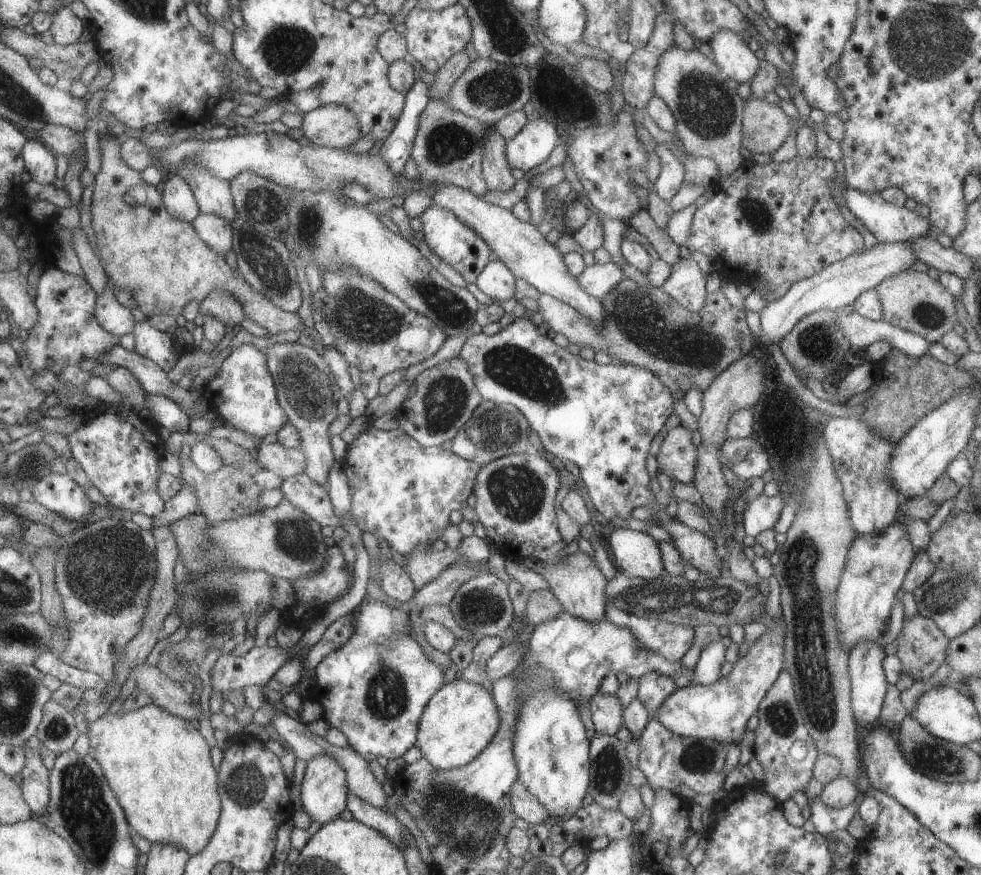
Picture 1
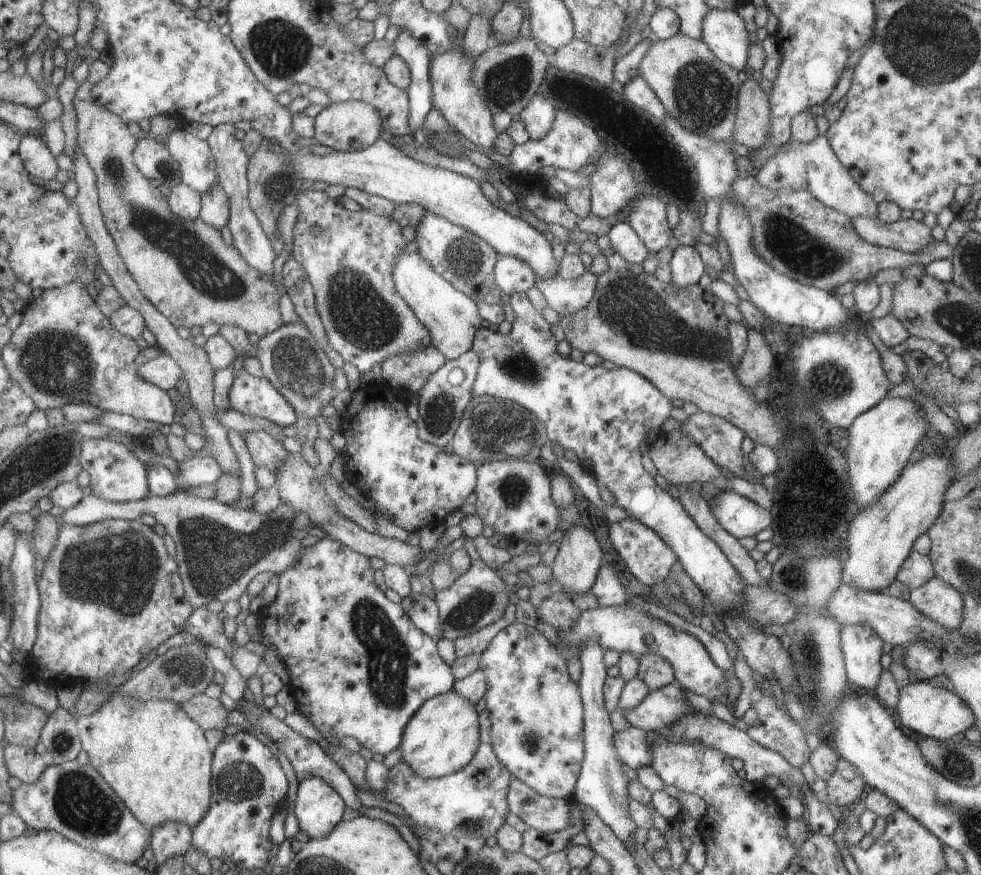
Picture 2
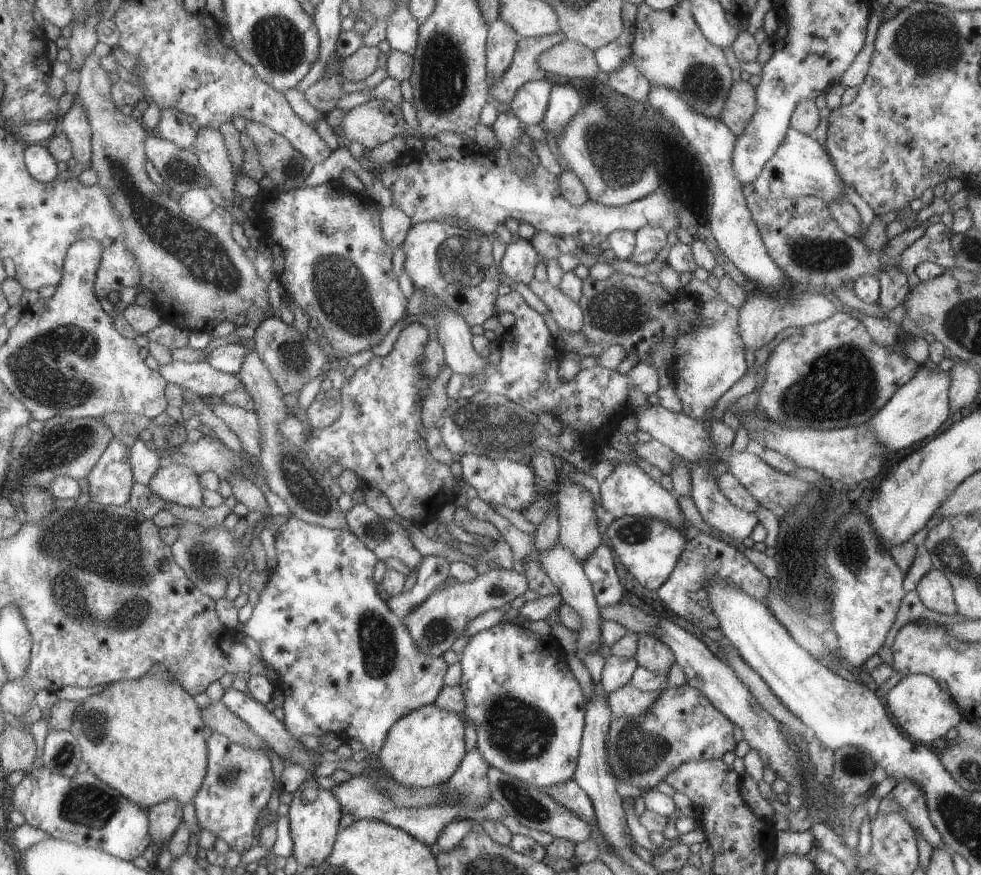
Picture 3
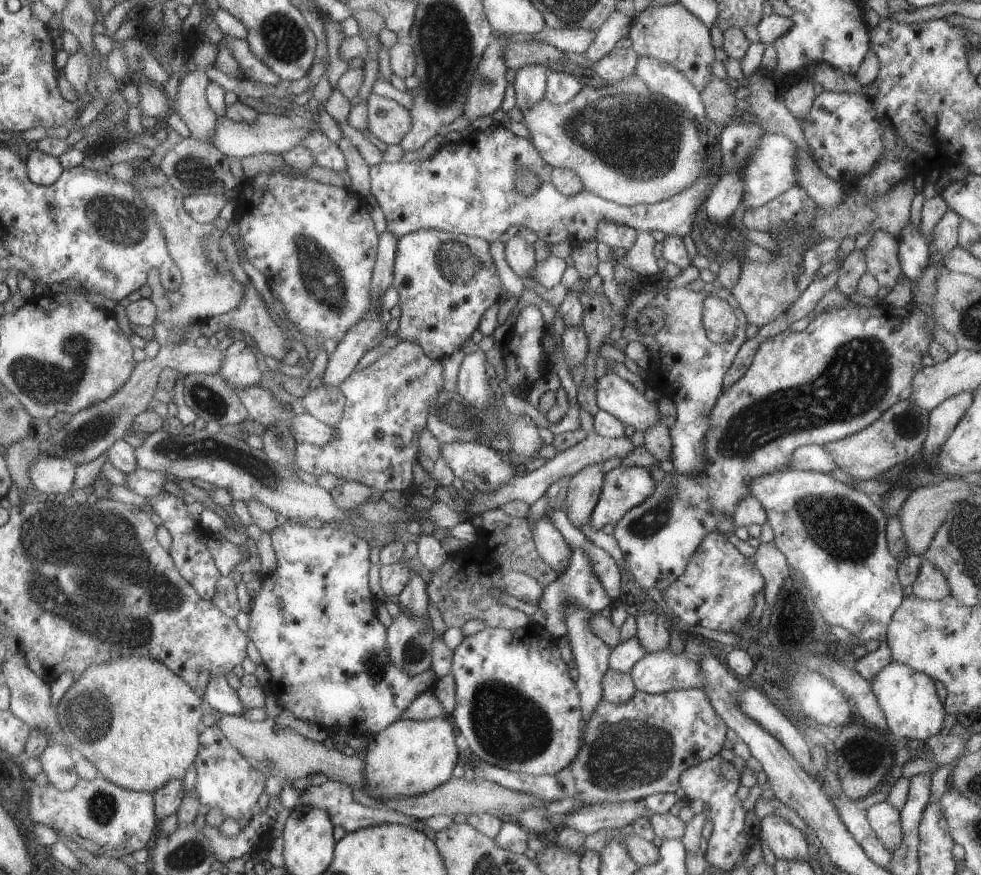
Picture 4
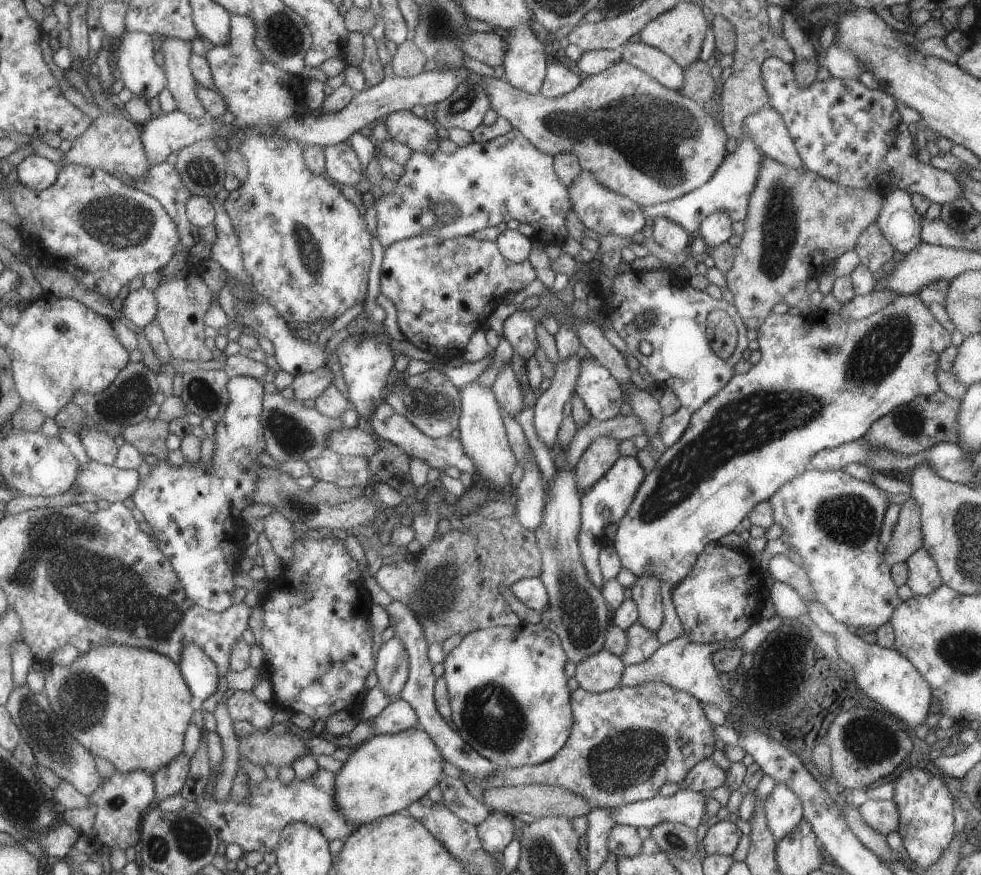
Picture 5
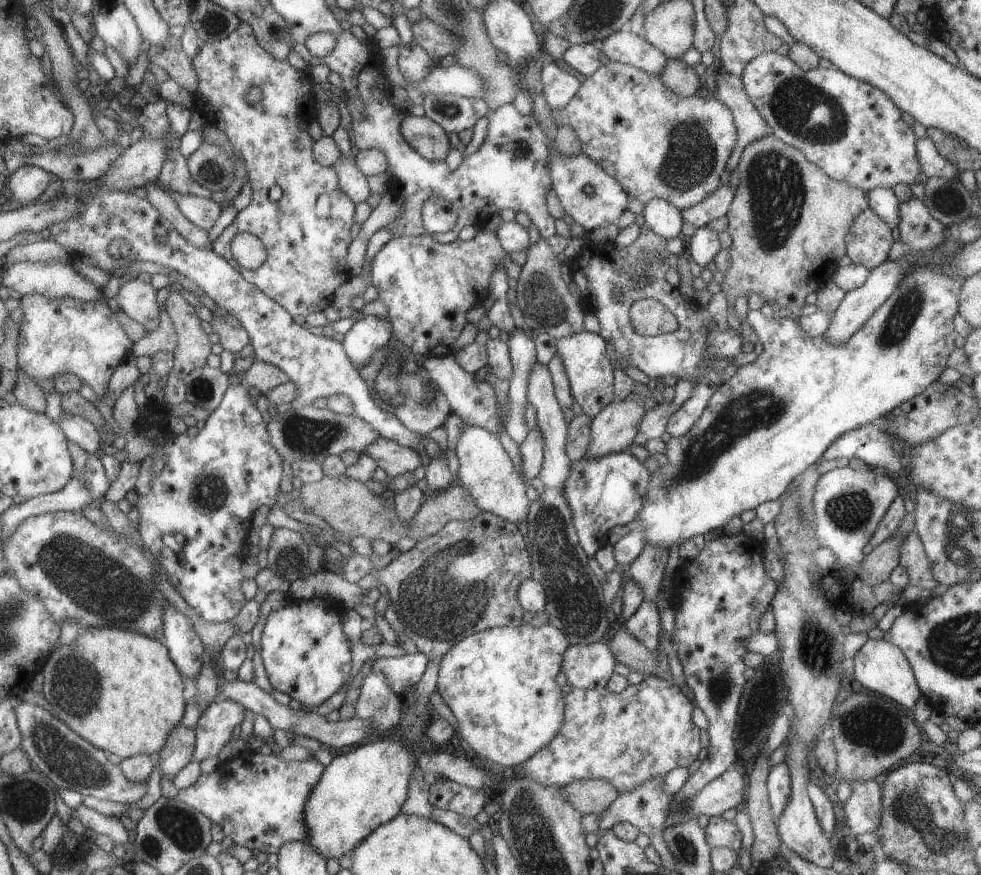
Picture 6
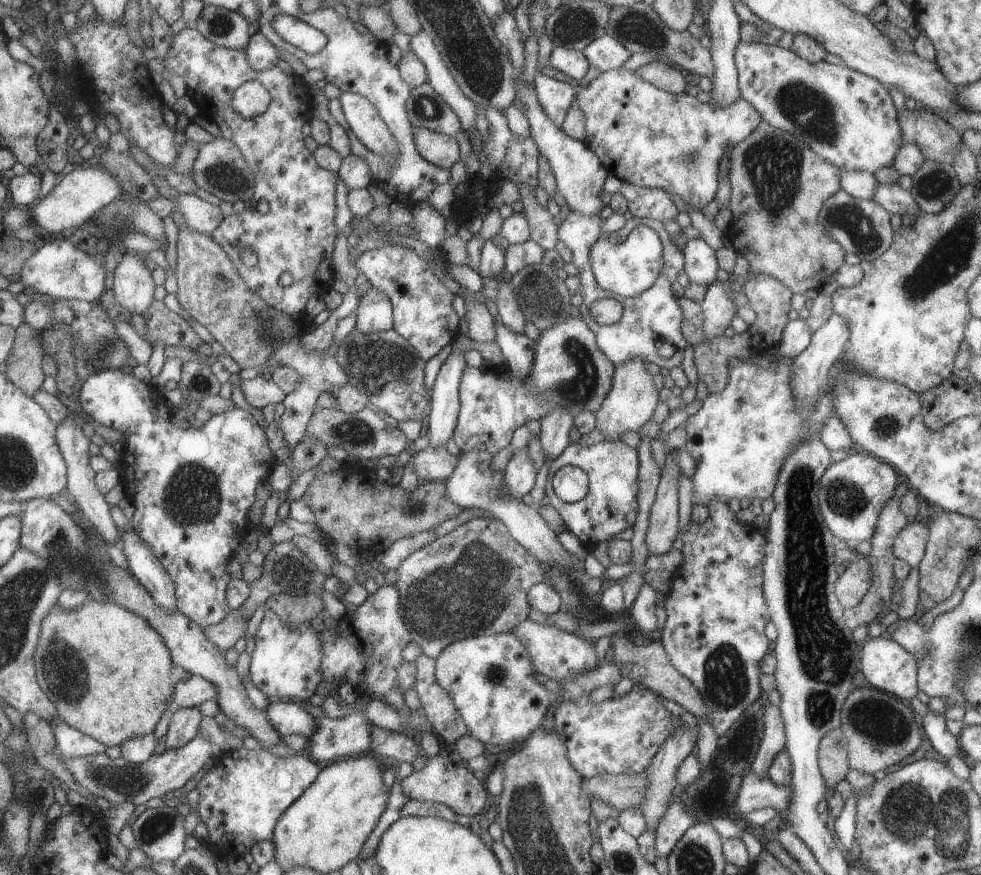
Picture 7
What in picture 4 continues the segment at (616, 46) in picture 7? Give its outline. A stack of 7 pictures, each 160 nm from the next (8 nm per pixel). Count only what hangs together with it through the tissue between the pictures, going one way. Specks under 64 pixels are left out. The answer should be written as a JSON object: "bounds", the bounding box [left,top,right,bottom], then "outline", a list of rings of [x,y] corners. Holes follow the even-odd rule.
{"bounds":[634,55,711,129],"outline":[[[637,55],[634,73],[652,93],[668,98],[681,110],[690,112],[702,129],[711,124],[706,118],[700,92],[678,70],[653,57]]]}

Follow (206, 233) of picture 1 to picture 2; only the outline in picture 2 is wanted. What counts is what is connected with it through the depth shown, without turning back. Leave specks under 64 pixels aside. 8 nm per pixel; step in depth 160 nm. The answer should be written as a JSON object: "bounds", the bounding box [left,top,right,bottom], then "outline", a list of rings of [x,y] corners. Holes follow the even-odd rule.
{"bounds":[198,180,230,230],"outline":[[[218,180],[211,188],[200,194],[198,218],[219,230],[228,223],[230,215],[228,198]]]}

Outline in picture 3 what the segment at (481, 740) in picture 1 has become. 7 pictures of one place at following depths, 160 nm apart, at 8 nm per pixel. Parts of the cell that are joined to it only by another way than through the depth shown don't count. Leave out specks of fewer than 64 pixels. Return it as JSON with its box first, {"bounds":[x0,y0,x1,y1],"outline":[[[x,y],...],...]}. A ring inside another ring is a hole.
{"bounds":[376,705,466,788],"outline":[[[425,705],[396,720],[387,730],[376,754],[381,769],[394,781],[409,788],[429,788],[443,785],[460,765],[466,753],[463,745],[463,717]]]}

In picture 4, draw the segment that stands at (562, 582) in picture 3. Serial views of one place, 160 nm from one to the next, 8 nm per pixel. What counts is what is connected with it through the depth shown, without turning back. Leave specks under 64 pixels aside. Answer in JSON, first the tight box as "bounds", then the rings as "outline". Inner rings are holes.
{"bounds":[525,511,570,574],"outline":[[[529,511],[525,520],[528,522],[532,539],[541,557],[553,571],[561,574],[567,566],[570,559],[569,546],[567,546],[564,538],[559,531],[553,526],[551,519],[547,515],[542,515],[536,520],[529,519]]]}

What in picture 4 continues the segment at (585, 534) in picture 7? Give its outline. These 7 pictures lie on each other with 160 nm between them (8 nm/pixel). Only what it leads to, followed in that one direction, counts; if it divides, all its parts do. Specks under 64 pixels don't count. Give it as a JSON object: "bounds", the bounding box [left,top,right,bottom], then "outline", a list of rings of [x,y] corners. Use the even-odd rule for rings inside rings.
{"bounds":[537,463,654,639],"outline":[[[621,463],[604,474],[600,495],[590,514],[588,525],[597,530],[607,523],[616,523],[627,510],[642,503],[652,493],[653,487],[654,480],[645,467],[638,464],[628,467]],[[573,549],[570,552],[568,567],[553,582],[543,586],[542,595],[537,606],[545,614],[543,628],[549,634],[560,639],[564,636],[564,610],[567,605],[577,605],[579,608],[590,610],[592,613],[606,613],[612,604],[612,600],[603,590],[599,579],[594,575],[589,557],[581,549]]]}

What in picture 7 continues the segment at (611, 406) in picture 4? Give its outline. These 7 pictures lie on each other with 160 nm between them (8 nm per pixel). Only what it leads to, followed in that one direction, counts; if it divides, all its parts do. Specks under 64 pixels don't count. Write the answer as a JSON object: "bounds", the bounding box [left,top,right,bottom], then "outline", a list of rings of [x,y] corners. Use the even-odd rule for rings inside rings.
{"bounds":[453,317,614,455],"outline":[[[565,317],[557,324],[539,331],[537,340],[533,345],[533,362],[529,372],[523,380],[518,381],[516,376],[503,369],[491,374],[493,367],[486,365],[483,368],[466,366],[463,369],[458,384],[459,410],[456,414],[453,429],[453,442],[461,452],[479,449],[494,455],[500,448],[510,443],[512,432],[528,420],[539,420],[549,414],[555,407],[569,411],[573,416],[587,410],[595,412],[603,402],[612,385],[614,364],[599,350],[594,332],[581,320]]]}

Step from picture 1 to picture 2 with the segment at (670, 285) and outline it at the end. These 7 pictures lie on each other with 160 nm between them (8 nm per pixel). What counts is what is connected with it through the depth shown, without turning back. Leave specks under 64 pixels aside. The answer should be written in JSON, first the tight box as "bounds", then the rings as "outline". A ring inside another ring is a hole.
{"bounds":[669,245,705,287],"outline":[[[693,245],[673,246],[669,259],[670,282],[678,287],[689,286],[698,282],[705,273],[705,265]]]}

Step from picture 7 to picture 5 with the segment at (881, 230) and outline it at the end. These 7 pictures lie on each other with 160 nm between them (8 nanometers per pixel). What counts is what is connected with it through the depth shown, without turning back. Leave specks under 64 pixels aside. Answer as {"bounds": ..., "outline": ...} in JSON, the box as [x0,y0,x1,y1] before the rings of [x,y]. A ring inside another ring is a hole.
{"bounds":[852,221,894,272],"outline":[[[873,221],[858,234],[852,250],[863,266],[875,272],[879,266],[891,259],[894,248],[885,240],[877,223]]]}

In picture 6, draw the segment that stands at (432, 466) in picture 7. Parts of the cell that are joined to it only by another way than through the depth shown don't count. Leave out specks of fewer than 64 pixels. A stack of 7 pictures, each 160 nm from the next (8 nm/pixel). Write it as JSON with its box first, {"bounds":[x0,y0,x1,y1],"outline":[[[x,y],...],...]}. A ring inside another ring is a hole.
{"bounds":[361,437,422,477],"outline":[[[377,437],[361,454],[368,454],[375,460],[376,466],[391,477],[404,472],[411,473],[422,464],[420,455],[414,449],[383,437]]]}

